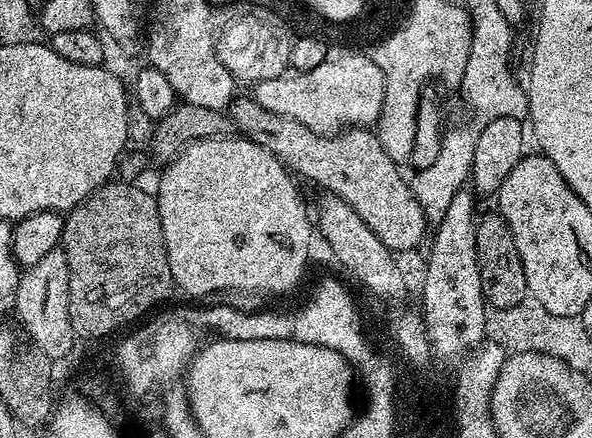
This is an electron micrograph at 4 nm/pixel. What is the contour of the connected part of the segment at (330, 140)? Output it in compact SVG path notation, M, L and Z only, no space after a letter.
M250 96L236 97L229 107L229 117L242 137L265 148L273 157L278 158L288 171L294 172L300 179L308 178L309 181L324 186L322 189L326 193L336 194L338 198L345 200L345 204L349 204L349 208L353 208L353 212L357 212L357 216L361 216L361 220L365 220L365 224L373 228L377 240L381 240L381 244L388 246L392 252L411 250L424 245L423 237L429 229L425 212L411 194L408 179L399 175L400 167L393 160L389 160L389 156L385 156L385 148L381 148L378 133L367 128L347 128L338 136L318 134L297 120L265 108Z

